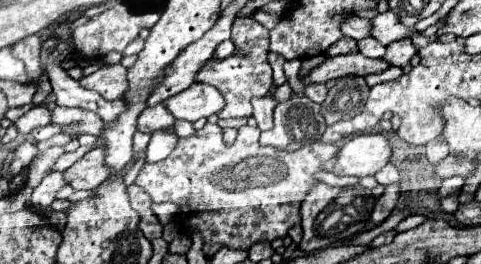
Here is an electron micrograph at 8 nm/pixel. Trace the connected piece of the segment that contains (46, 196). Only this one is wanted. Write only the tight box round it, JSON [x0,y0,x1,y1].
[33,172,67,208]

